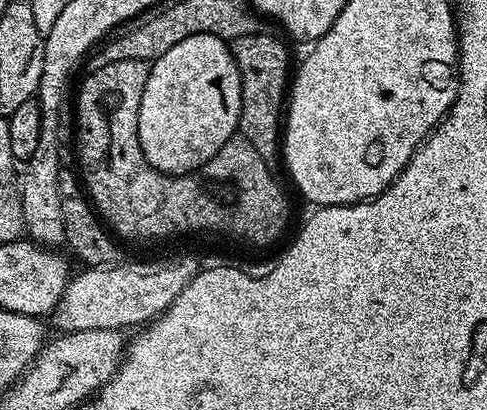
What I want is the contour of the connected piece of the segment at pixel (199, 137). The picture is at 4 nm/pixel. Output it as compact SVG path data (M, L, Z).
M198 33L178 41L158 56L148 68L146 89L138 105L138 141L146 161L163 175L188 175L204 167L237 134L242 109L240 70L232 56L231 46L210 33Z

